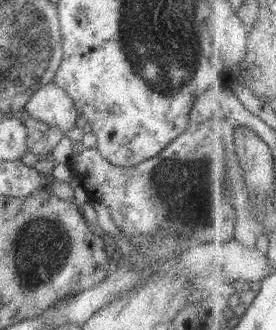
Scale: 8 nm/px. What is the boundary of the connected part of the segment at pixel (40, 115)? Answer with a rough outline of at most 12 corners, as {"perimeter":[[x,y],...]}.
{"perimeter":[[54,81],[38,89],[25,110],[65,136],[80,116]]}

